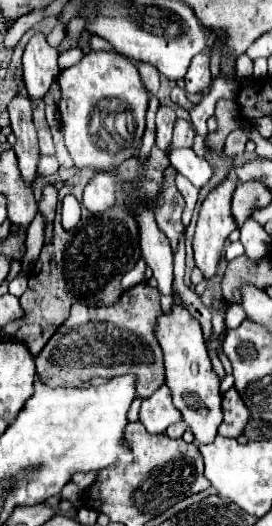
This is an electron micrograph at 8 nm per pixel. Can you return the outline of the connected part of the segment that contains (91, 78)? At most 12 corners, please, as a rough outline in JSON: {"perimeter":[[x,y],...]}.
{"perimeter":[[90,50],[62,70],[62,130],[82,203],[116,200],[113,169],[146,128],[130,58]]}

